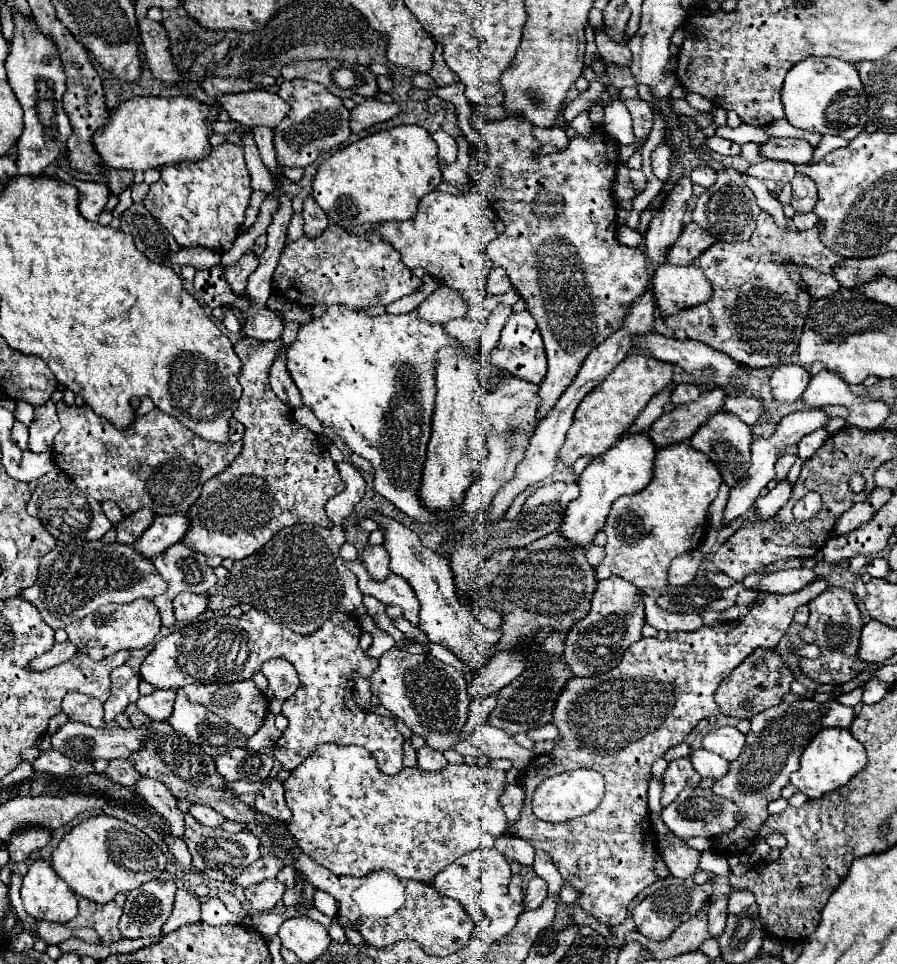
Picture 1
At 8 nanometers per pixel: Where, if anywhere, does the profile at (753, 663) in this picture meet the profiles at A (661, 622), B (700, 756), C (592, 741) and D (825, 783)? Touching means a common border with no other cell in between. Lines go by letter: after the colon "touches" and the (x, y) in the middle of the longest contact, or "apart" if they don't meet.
A: apart
B: apart
C: touches (732, 671)
D: apart

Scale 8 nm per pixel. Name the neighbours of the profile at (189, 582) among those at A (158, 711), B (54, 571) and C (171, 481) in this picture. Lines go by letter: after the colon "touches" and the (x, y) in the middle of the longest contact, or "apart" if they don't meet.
A: apart
B: touches (160, 576)
C: apart

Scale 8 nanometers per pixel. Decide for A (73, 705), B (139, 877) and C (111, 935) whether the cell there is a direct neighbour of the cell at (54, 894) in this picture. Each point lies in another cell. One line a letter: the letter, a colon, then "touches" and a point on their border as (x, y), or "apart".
A: apart
B: touches (63, 880)
C: touches (77, 912)

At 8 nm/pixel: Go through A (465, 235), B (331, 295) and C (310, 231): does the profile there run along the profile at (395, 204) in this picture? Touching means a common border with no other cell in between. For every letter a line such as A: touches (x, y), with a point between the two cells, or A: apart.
A: touches (415, 210)
B: touches (338, 224)
C: touches (321, 209)

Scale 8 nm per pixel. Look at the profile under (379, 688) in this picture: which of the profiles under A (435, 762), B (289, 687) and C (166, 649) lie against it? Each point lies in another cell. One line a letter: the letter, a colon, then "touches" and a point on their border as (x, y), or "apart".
A: touches (433, 748)
B: apart
C: touches (373, 669)

